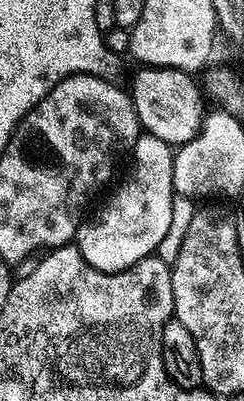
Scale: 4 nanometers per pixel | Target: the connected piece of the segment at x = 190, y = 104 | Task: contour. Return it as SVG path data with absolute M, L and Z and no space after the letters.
M143 67L135 77L133 100L139 124L157 139L165 139L172 147L180 147L198 136L205 118L205 97L196 78L182 69Z

